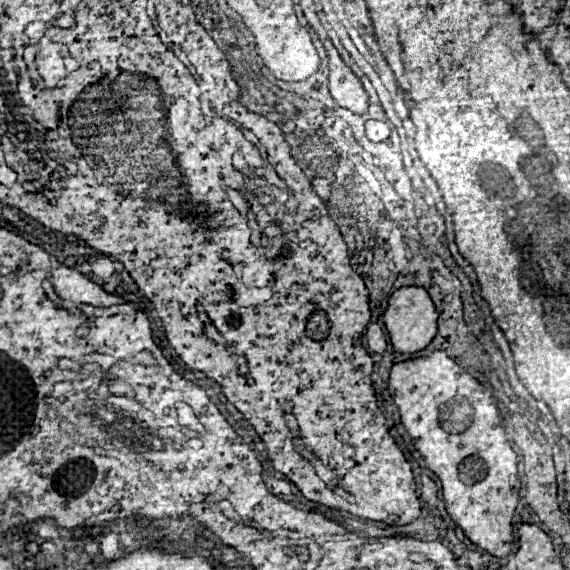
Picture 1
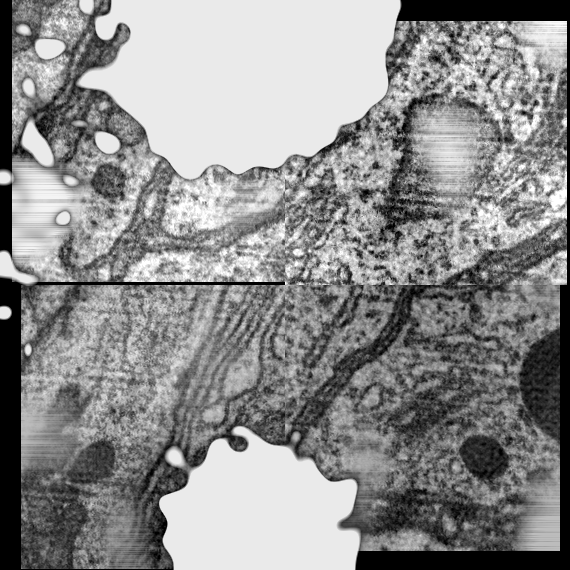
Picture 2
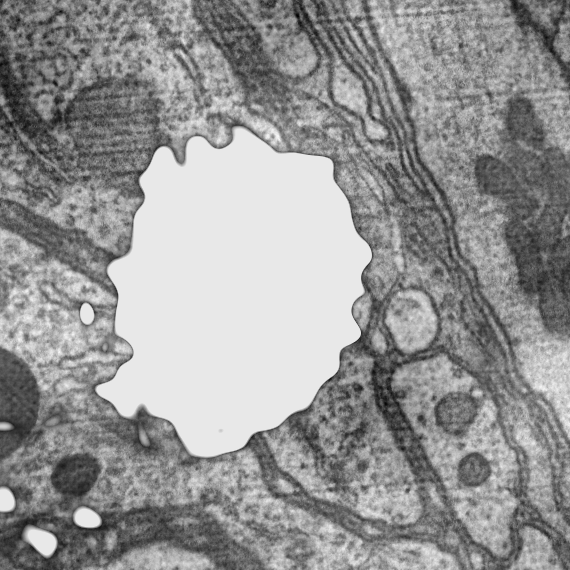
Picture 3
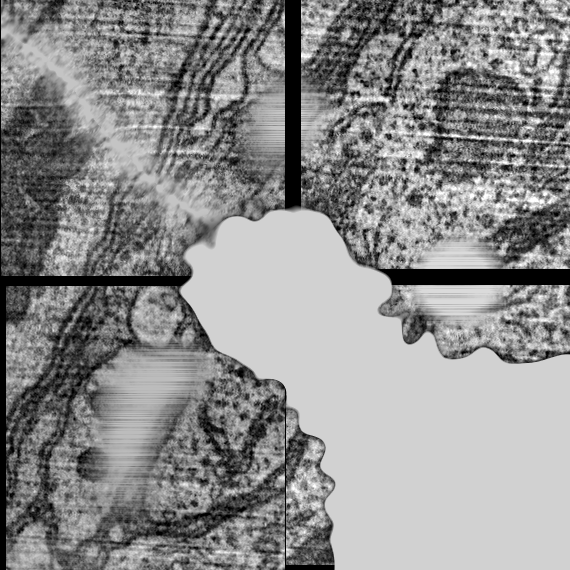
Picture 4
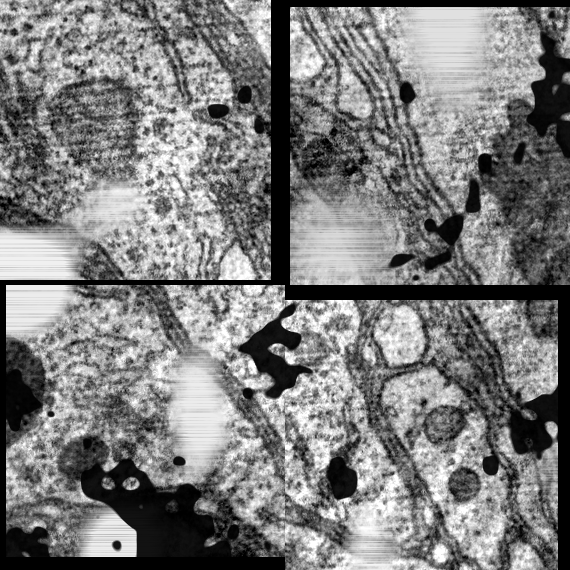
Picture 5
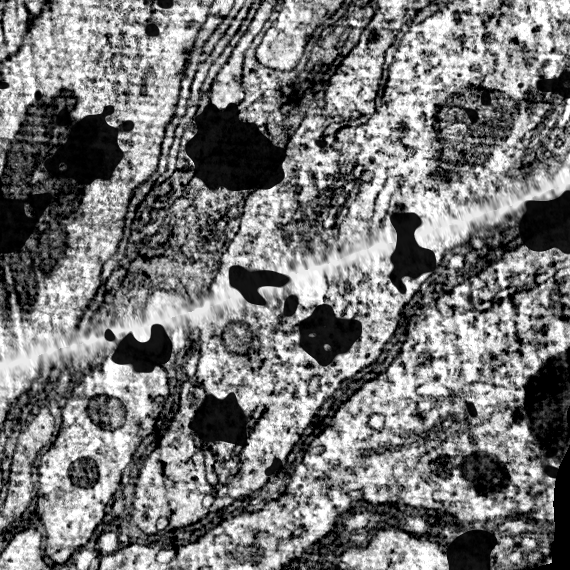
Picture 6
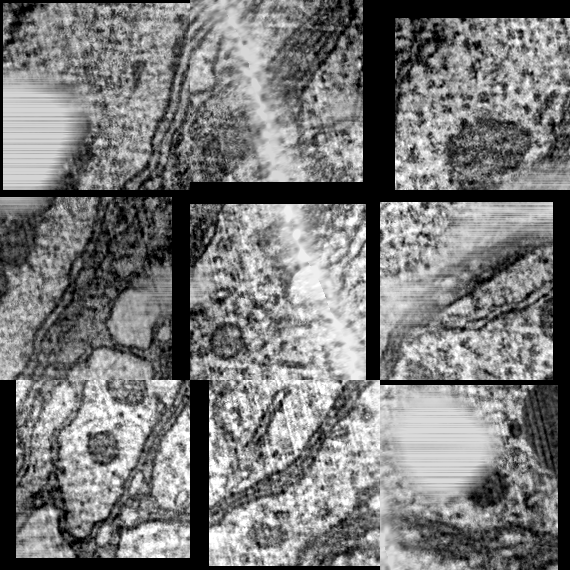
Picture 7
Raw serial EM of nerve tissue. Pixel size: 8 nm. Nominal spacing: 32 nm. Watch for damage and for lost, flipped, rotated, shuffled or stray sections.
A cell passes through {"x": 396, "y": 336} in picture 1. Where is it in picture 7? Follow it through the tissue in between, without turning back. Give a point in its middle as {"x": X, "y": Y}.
{"x": 134, "y": 313}

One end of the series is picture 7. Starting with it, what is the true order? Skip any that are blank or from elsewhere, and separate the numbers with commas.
7, 6, 5, 4, 3, 2, 1

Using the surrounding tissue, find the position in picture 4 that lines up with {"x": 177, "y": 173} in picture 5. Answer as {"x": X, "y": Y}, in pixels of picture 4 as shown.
{"x": 399, "y": 167}

